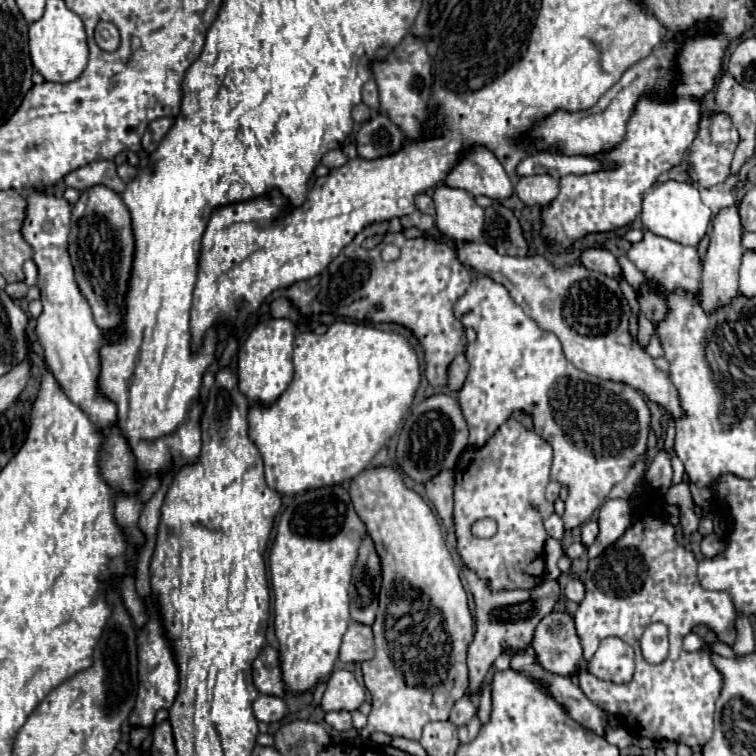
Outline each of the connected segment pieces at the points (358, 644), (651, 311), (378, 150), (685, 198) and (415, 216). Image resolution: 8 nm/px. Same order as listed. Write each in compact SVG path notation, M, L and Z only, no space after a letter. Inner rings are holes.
M349 624L343 636L339 660L349 664L349 662L365 662L371 660L373 656L375 656L375 646L371 628L365 628L363 624Z
M645 280L641 288L637 290L637 302L639 302L639 312L645 314L645 318L657 328L659 322L663 322L669 316L669 304L667 304L667 294L661 290L657 282Z
M377 114L357 132L357 150L365 160L397 154L405 142L405 134L385 114Z
M669 180L655 188L651 188L643 198L643 210L641 220L647 230L651 230L655 236L669 238L673 242L679 242L683 246L697 246L707 230L707 222L711 218L711 210L701 202L699 190L689 182L677 182Z
M414 212L411 215L401 217L400 222L404 229L414 226L419 228L421 232L425 232L425 230L429 230L435 224L435 218L429 216L429 214Z

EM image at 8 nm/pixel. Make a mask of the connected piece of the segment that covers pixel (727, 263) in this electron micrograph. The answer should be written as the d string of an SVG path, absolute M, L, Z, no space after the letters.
M737 204L721 210L715 216L711 242L709 242L709 250L707 250L705 264L703 264L703 276L701 276L701 308L707 314L713 314L715 310L727 306L739 294L737 292L737 288L739 288L739 264L741 264L741 256L743 256L741 232L743 232L743 228L741 228L741 222L737 216Z

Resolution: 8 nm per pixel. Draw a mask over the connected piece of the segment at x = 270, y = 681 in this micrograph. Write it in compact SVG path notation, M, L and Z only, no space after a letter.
M265 646L257 660L253 662L253 682L261 694L271 694L277 698L285 696L285 682L281 676L281 662L279 654Z

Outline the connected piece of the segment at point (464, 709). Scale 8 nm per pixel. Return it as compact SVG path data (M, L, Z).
M465 694L463 698L459 698L459 700L455 702L455 706L453 706L453 710L451 710L449 720L451 720L453 724L457 724L457 726L463 726L463 724L467 724L467 722L469 722L469 718L471 718L473 714L475 714L475 706L471 704L469 694Z

